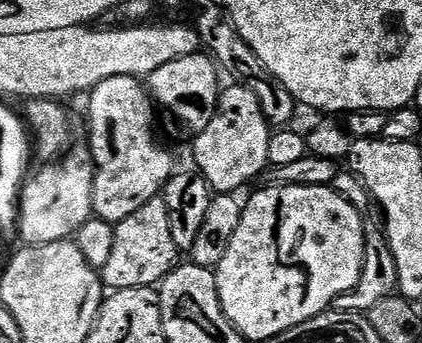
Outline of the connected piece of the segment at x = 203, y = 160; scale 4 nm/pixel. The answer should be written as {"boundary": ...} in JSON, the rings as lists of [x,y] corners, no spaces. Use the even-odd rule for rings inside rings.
{"boundary":[[[239,83],[225,88],[220,94],[214,119],[198,134],[192,145],[196,156],[195,168],[208,180],[213,190],[220,195],[232,195],[243,185],[248,185],[263,169],[269,168],[268,152],[272,133],[262,107],[254,94]]]}

